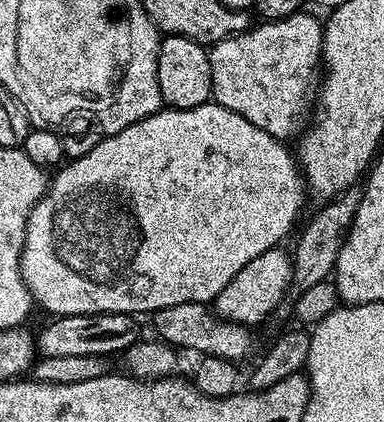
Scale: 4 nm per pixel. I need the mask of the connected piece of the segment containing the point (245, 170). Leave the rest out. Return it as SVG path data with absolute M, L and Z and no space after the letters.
M214 102L196 108L164 107L125 130L104 135L84 157L64 163L54 173L56 176L50 177L47 191L31 208L23 234L23 248L19 252L19 273L31 291L32 301L51 312L52 317L94 312L153 314L165 306L177 306L181 302L207 304L214 301L215 295L229 286L245 262L253 262L257 254L265 254L265 250L280 247L284 243L282 240L290 234L291 227L292 232L296 227L295 219L303 208L305 176L292 149L290 152L287 147L284 141L276 140L265 130L253 126L253 122L241 118L241 114L233 114L233 110L225 110Z

